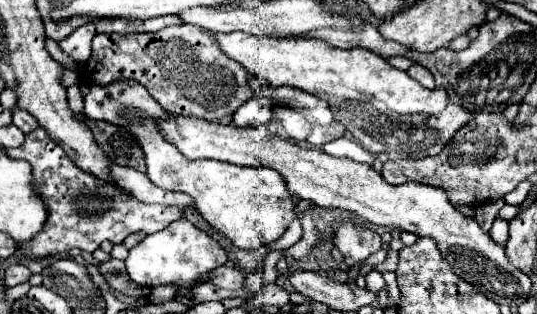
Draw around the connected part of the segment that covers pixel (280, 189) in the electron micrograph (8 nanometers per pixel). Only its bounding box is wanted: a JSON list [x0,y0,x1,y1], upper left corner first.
[84,80,296,250]

